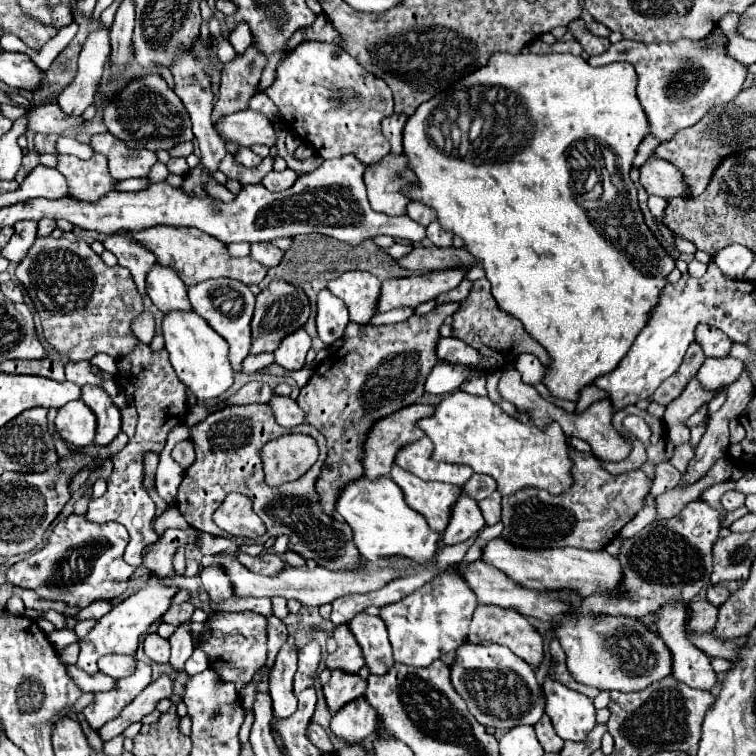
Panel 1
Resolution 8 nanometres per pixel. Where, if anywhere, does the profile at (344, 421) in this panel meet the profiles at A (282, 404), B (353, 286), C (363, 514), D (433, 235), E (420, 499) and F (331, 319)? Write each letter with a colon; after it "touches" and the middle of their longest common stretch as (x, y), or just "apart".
A: touches (300, 410)
B: touches (357, 323)
C: touches (340, 491)
D: apart
E: apart
F: touches (344, 329)

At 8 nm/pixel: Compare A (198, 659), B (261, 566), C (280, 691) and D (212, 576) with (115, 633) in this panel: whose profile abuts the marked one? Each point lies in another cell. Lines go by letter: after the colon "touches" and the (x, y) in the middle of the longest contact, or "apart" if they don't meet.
A: apart
B: apart
C: apart
D: apart

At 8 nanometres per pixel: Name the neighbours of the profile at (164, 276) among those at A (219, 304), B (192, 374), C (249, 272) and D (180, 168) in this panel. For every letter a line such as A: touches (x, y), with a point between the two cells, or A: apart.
A: touches (188, 298)
B: touches (178, 309)
C: touches (174, 270)
D: apart

